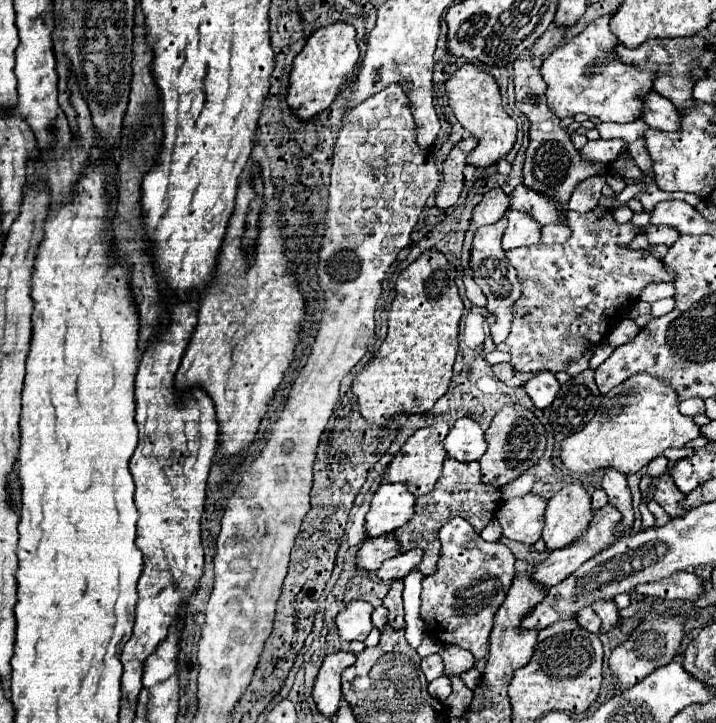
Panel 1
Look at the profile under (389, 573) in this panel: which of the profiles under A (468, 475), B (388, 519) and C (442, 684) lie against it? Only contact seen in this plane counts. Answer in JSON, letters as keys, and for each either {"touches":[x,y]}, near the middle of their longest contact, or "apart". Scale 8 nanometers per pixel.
{"A":{"touches":[415,548]},"B":"apart","C":"apart"}

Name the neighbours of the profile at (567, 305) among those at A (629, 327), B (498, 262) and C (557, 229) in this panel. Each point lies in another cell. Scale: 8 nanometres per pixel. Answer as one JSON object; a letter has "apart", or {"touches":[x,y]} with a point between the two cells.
{"A":{"touches":[613,326]},"B":{"touches":[517,300]},"C":{"touches":[563,242]}}

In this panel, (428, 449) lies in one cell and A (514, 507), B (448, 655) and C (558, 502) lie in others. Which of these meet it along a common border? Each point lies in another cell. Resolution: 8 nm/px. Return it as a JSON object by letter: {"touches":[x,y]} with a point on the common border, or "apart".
{"A":"apart","B":"apart","C":"apart"}

